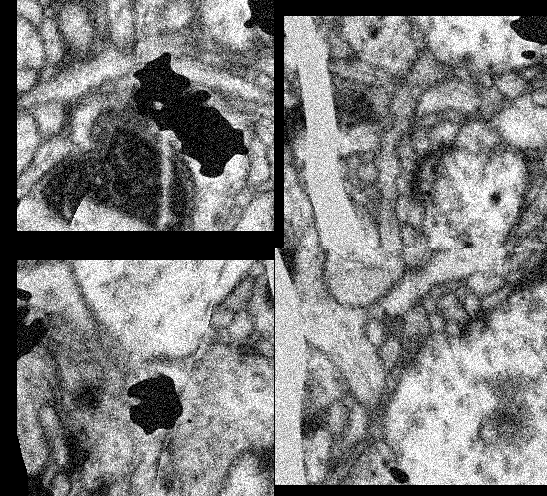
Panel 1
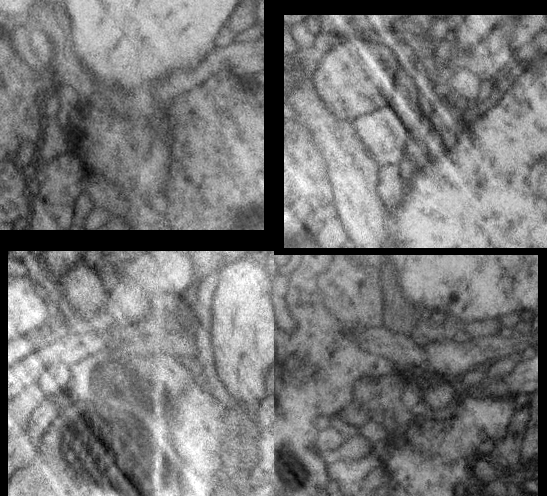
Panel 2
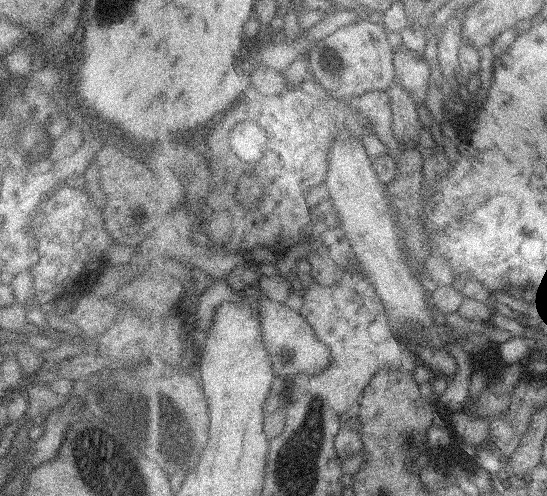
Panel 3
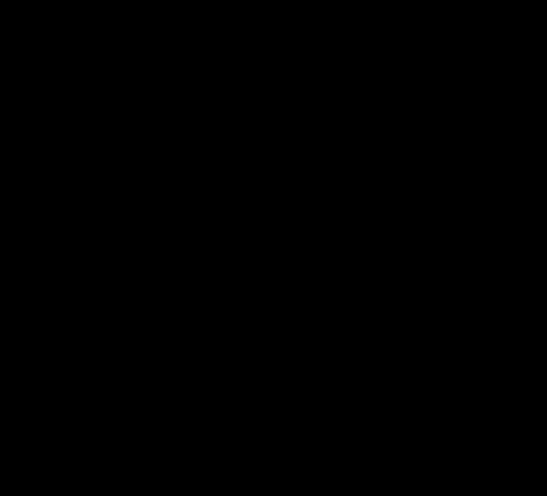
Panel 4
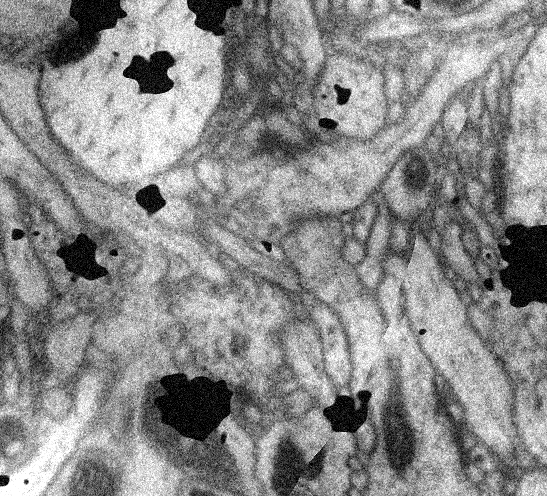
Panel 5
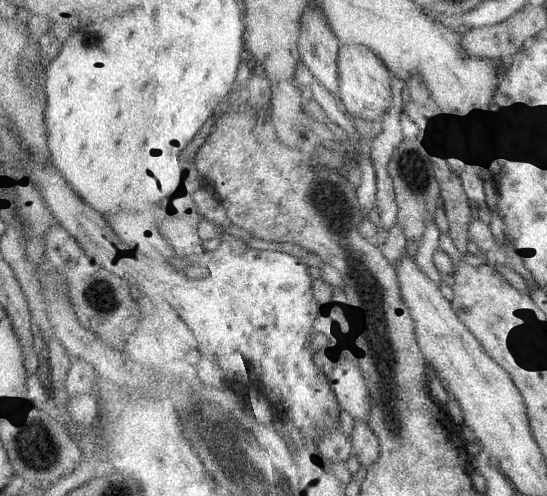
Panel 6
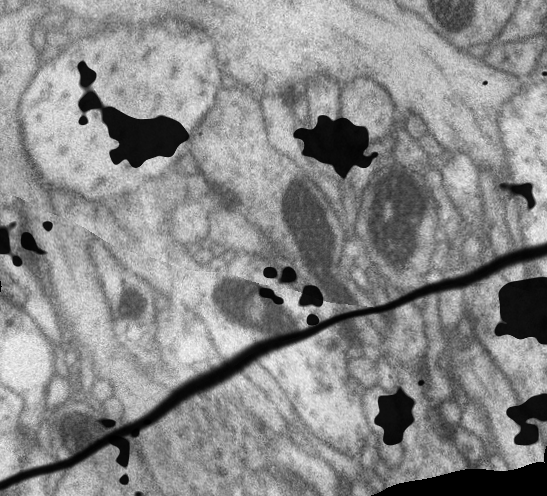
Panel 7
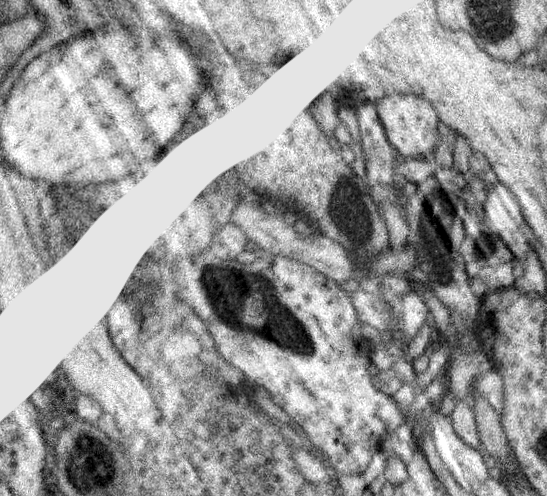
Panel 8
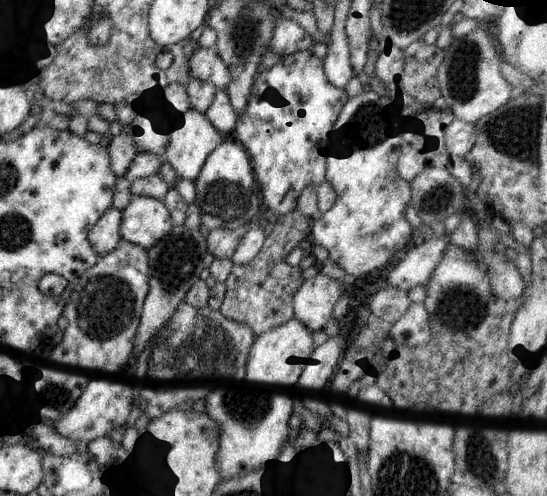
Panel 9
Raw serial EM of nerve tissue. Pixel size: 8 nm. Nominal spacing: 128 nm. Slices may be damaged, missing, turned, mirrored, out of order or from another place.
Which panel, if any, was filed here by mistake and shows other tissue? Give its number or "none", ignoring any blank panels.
9

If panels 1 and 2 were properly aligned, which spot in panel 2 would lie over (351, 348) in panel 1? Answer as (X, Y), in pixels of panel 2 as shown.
(339, 148)

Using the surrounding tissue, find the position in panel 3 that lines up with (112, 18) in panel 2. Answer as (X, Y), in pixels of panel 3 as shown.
(139, 47)

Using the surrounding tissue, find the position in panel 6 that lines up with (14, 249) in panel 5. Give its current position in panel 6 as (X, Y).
(27, 254)

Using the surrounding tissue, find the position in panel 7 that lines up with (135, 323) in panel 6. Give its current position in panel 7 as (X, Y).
(154, 328)

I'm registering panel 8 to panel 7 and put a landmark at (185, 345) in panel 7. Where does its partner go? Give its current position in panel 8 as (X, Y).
(172, 341)

